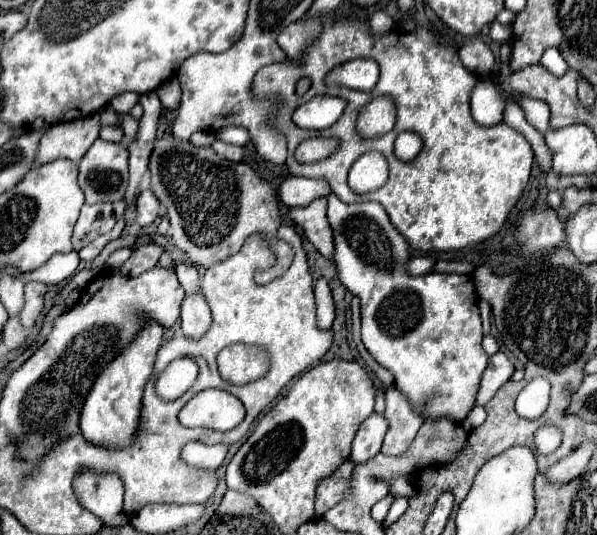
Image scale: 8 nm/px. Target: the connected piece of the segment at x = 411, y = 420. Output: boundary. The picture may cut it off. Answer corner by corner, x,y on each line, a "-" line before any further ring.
386,390
386,420
388,420
388,432
384,436
382,452
386,456
402,456
410,448
418,428
422,426
422,418
412,412
412,406
408,406
408,400
396,390

